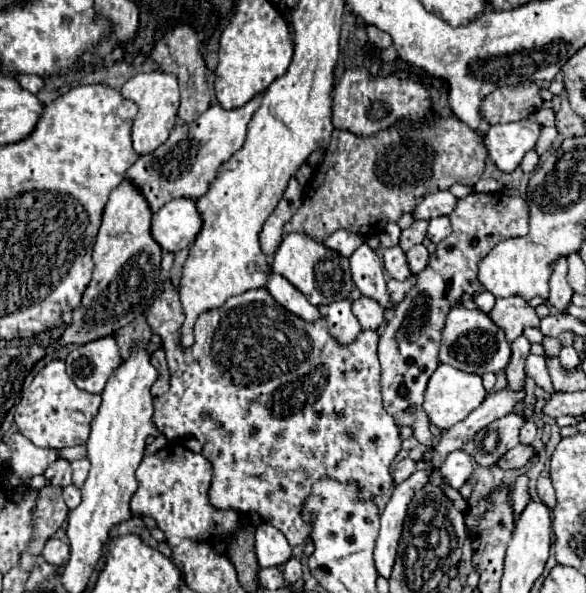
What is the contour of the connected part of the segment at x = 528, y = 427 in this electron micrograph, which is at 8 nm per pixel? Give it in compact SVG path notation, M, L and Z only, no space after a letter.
M526 421L524 427L520 429L520 443L522 445L532 445L536 439L536 423L534 421Z

